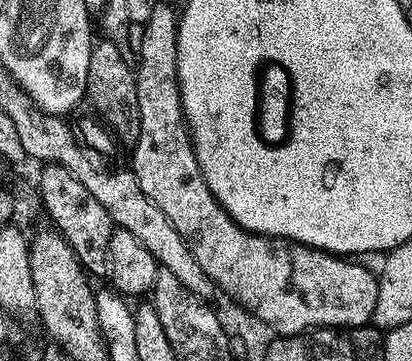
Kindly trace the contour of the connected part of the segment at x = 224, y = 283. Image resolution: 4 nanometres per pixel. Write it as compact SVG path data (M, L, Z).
M153 18L147 24L142 25L141 32L143 32L143 37L139 40L139 64L137 63L135 68L135 89L137 90L137 106L139 107L141 126L139 127L139 141L133 146L135 157L132 158L132 165L130 164L130 167L134 171L141 190L145 190L145 194L154 202L157 210L161 210L161 214L165 214L165 218L169 218L169 222L173 222L173 230L177 230L177 234L181 234L181 238L189 246L193 258L197 258L197 266L201 266L201 270L205 270L205 274L211 279L212 285L219 287L220 284L229 295L236 296L261 323L268 324L272 328L272 333L294 336L297 332L305 332L312 328L361 328L370 325L372 323L374 307L377 305L379 290L379 281L375 272L373 274L365 265L354 264L351 261L354 259L344 258L339 254L323 252L319 248L311 248L308 244L298 244L295 240L283 240L280 236L262 236L260 232L245 230L219 205L217 198L211 193L205 178L201 174L201 166L195 157L195 146L191 143L191 129L187 127L187 117L183 114L183 103L179 93L177 50L175 49L173 24L172 21L170 24L167 20L159 19Z

